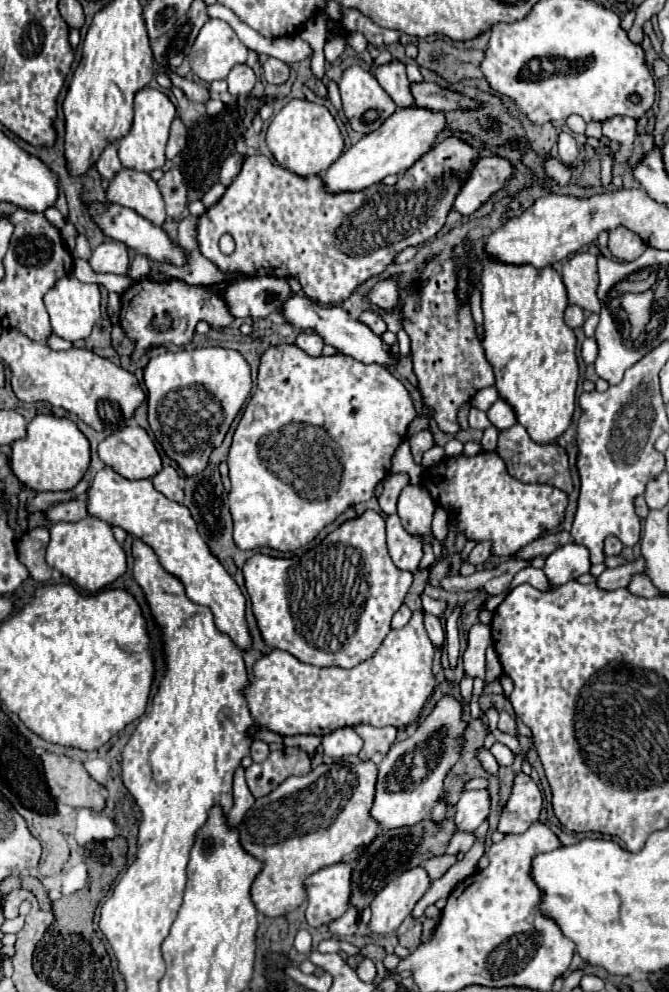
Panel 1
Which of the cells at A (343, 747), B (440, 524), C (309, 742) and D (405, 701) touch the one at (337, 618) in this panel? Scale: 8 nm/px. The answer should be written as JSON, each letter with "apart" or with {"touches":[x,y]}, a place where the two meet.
{"A":"apart","B":"apart","C":"apart","D":{"touches":[331,666]}}

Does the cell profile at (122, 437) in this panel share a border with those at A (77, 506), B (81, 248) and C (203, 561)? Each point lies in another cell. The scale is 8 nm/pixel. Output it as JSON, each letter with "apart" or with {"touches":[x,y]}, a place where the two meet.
{"A":"apart","B":"apart","C":{"touches":[124,477]}}

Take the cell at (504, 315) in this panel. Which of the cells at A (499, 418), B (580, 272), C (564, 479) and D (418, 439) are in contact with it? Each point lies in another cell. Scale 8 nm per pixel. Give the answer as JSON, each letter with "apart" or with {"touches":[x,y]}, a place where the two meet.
{"A":{"touches":[510,408]},"B":{"touches":[564,288]},"C":{"touches":[531,438]},"D":"apart"}

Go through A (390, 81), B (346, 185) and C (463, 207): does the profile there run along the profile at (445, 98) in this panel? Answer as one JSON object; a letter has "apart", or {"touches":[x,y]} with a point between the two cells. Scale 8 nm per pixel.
{"A":{"touches":[412,94]},"B":{"touches":[428,109]},"C":"apart"}

